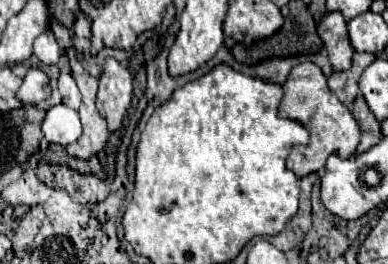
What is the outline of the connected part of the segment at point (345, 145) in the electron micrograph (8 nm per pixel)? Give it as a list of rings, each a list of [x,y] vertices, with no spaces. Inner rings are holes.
[[[303,62],[297,64],[287,82],[285,82],[285,96],[281,100],[279,106],[279,116],[283,118],[293,118],[299,120],[301,124],[305,124],[311,132],[311,140],[307,146],[297,146],[291,150],[289,158],[287,158],[287,166],[299,176],[307,176],[311,172],[319,172],[325,166],[325,160],[329,154],[339,152],[341,158],[349,158],[351,154],[355,154],[357,144],[359,144],[359,124],[353,118],[349,106],[345,106],[343,102],[339,102],[339,112],[337,112],[337,94],[333,94],[327,86],[327,78],[321,72],[321,68],[313,62]],[[303,150],[303,152],[301,152]]]

